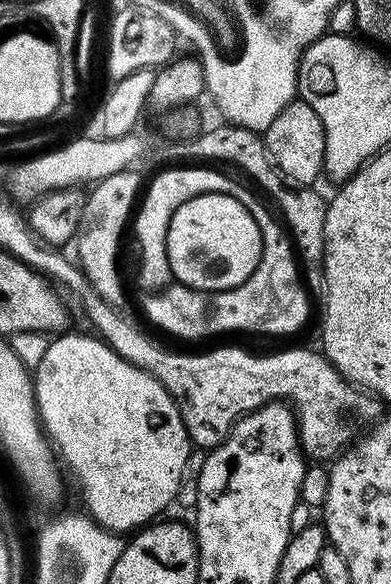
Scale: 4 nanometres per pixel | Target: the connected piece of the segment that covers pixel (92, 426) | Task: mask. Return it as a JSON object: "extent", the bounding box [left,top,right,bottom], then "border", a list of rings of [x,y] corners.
{"extent":[33,332,193,535],"border":[[[71,332],[48,340],[51,342],[40,355],[39,366],[33,369],[35,408],[58,460],[79,484],[86,512],[101,527],[127,535],[154,522],[158,513],[176,500],[193,442],[174,397],[158,379],[121,359],[98,336]]]}

